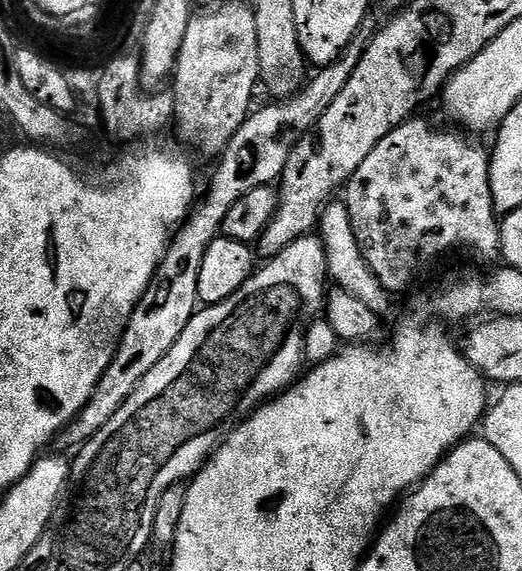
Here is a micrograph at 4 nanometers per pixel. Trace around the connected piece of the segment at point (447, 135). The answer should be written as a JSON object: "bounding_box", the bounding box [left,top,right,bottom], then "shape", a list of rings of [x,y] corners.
{"bounding_box":[344,116,502,295],"shape":[[[415,116],[388,132],[345,184],[344,201],[352,232],[356,232],[356,244],[360,244],[360,252],[376,280],[391,295],[412,289],[449,250],[475,250],[482,258],[499,257],[502,231],[490,187],[491,151],[474,139],[477,137],[454,130],[437,130],[422,116]]]}

